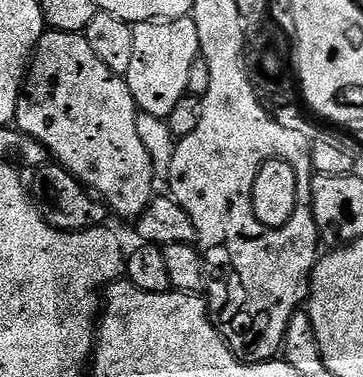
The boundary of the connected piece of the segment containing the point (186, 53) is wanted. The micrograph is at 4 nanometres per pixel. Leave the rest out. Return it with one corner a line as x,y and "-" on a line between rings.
188,16
176,17
173,21
138,21
133,25
133,34
135,43
131,71
124,73
125,82
140,112
167,119
171,111
175,111
179,99
183,99
189,93
187,79
191,76
191,67
201,55
199,31
195,27
192,16

